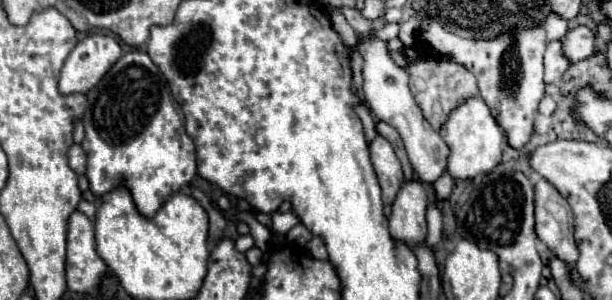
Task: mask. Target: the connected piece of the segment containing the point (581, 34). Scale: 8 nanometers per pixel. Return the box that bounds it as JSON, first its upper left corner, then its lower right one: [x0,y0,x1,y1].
[562,26,596,62]

